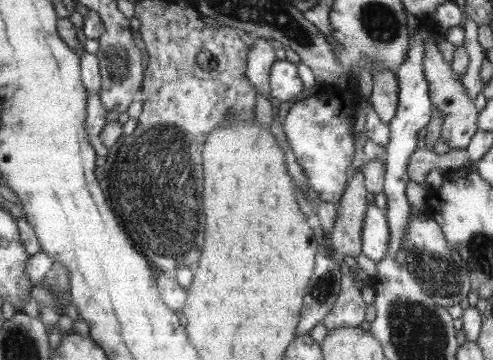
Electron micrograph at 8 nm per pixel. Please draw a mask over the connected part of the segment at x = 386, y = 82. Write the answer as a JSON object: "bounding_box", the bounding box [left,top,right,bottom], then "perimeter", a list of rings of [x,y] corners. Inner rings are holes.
{"bounding_box":[369,68,399,124],"perimeter":[[[377,68],[372,73],[375,82],[369,100],[384,124],[388,124],[393,119],[398,105],[399,86],[397,86],[395,73],[396,70],[391,70],[391,68],[387,70]]]}

